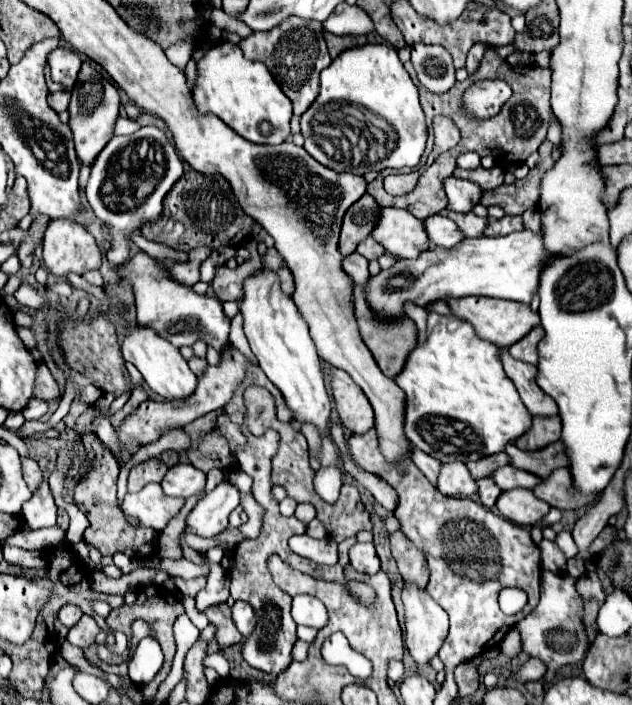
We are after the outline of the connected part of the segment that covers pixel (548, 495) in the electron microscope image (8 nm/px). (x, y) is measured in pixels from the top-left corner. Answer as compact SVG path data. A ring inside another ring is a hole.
M558 468L534 488L534 494L540 496L540 500L548 502L550 506L562 508L562 510L578 510L582 506L588 506L592 500L596 500L596 494L594 496L572 494L572 486L574 486L574 480L570 470Z

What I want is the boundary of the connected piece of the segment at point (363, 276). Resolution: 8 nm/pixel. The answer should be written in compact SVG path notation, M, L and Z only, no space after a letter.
M358 252L346 256L344 262L342 262L342 268L344 268L344 272L346 272L356 284L364 284L364 282L370 278L368 260L366 260L364 256L360 256Z

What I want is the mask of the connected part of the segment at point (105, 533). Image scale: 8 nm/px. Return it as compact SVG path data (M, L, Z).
M84 434L84 448L90 460L90 470L80 478L76 490L74 490L74 504L80 508L80 512L90 520L90 526L84 532L84 540L90 542L92 546L96 546L102 556L112 556L116 552L122 552L126 556L130 556L132 560L142 560L154 554L154 538L156 532L154 530L138 530L132 528L126 520L122 510L118 508L116 502L116 478L120 472L120 466L116 462L116 458L100 444L96 442L96 434Z

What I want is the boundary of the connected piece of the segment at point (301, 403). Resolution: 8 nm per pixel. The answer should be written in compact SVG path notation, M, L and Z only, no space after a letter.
M262 268L260 272L244 280L244 298L240 302L240 312L244 316L244 334L250 342L250 348L256 354L264 374L284 394L286 404L294 412L294 426L300 426L302 422L316 424L322 434L322 448L318 452L322 466L340 464L340 450L328 434L330 398L320 372L316 346L308 334L308 324L296 308L292 296L282 292L280 278L276 276L276 272Z

